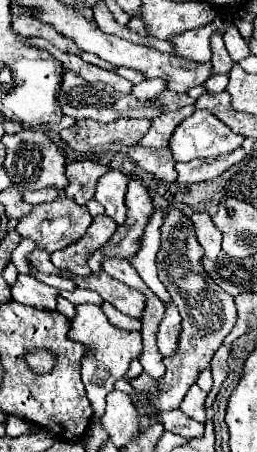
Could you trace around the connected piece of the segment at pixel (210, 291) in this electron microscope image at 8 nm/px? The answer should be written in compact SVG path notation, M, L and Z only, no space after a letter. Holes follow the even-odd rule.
M170 210L160 230L162 230L162 248L158 252L158 272L160 280L164 282L164 286L168 288L172 300L180 310L182 332L178 336L178 350L164 358L166 372L162 378L158 378L158 394L142 394L142 392L132 394L132 402L136 402L140 416L150 416L150 418L156 418L162 410L180 408L180 402L184 400L188 388L196 382L198 374L210 366L212 356L216 354L216 350L236 324L234 296L226 294L204 272L202 264L198 262L204 256L204 250L196 240L192 220L184 216L180 210ZM140 400L146 400L150 406L140 406L138 404Z

